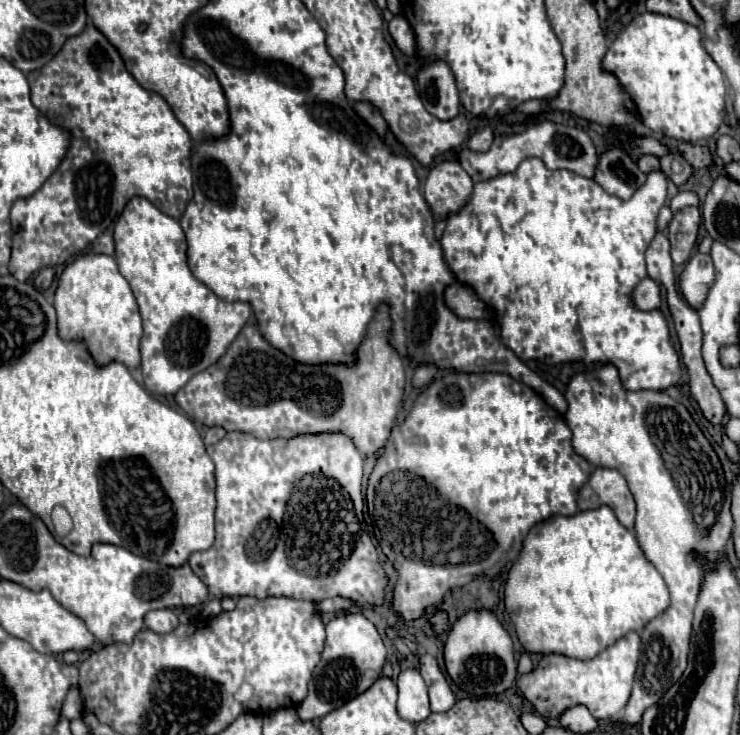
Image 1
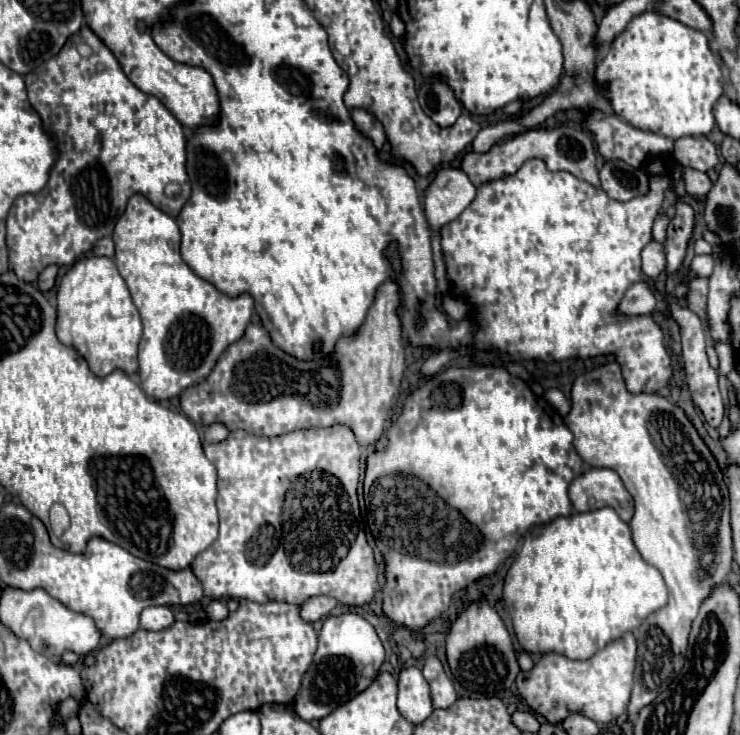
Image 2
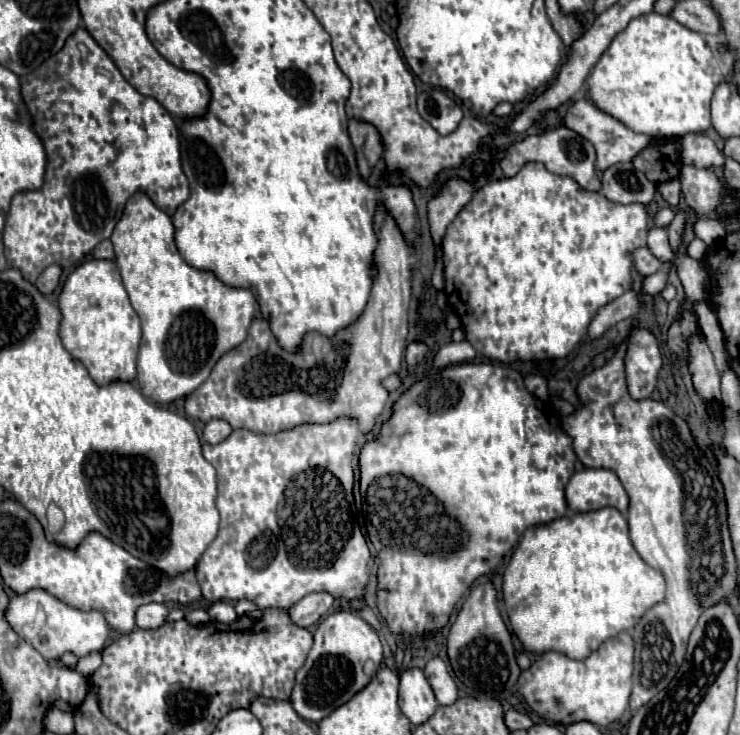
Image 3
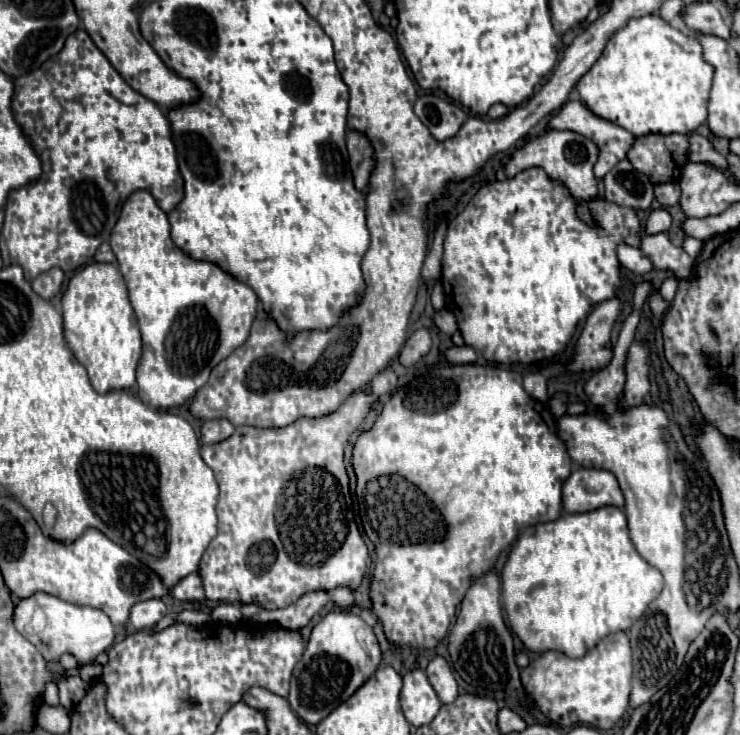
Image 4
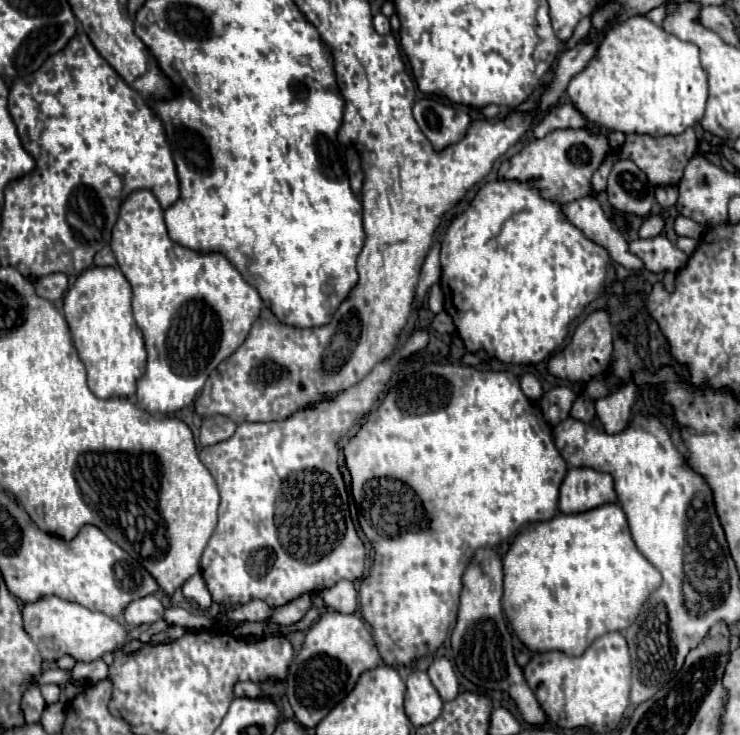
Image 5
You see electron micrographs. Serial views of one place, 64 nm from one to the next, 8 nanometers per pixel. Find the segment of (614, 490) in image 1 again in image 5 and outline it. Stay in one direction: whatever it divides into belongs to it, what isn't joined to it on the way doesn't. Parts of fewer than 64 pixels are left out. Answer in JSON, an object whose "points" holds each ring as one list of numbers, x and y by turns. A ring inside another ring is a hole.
{"points":[[570,468,560,486,558,510,564,514,586,512,606,502,616,502,612,476,592,468]]}

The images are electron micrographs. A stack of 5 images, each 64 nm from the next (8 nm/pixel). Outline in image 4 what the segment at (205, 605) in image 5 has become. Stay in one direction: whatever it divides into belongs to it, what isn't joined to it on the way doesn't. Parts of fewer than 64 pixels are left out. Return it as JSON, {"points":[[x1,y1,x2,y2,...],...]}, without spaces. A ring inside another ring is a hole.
{"points":[[194,572,194,574,186,576,184,580,180,580,170,592,174,592,174,598,178,598,178,600,198,600,198,602,206,600,204,586,200,584,198,572]]}

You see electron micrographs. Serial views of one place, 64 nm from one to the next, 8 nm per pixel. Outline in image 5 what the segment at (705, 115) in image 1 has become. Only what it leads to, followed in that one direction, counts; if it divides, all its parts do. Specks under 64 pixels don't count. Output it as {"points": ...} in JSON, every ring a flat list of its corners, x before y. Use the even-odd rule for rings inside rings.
{"points":[[630,16,628,20,608,28,594,58,570,80,566,94,574,108,590,124,608,128,610,132,618,130,624,134,648,134,658,138,668,134,682,134,702,118,708,98,708,84,706,72,700,66,698,46,678,40,644,16]]}

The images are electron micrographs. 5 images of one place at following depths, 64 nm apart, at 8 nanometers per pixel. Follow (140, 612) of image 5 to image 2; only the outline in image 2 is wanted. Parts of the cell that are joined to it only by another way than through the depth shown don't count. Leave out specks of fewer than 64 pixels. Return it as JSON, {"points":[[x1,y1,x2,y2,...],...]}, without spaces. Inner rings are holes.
{"points":[[148,606,140,614,140,628,164,630,174,622,174,614,168,606]]}

